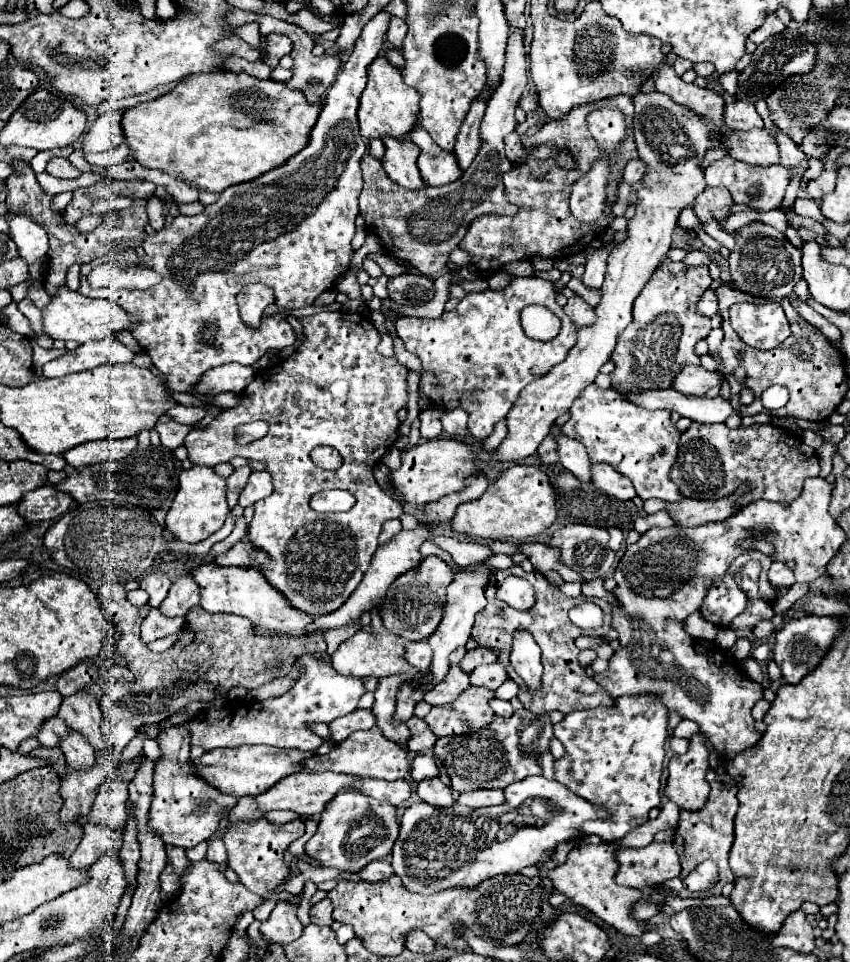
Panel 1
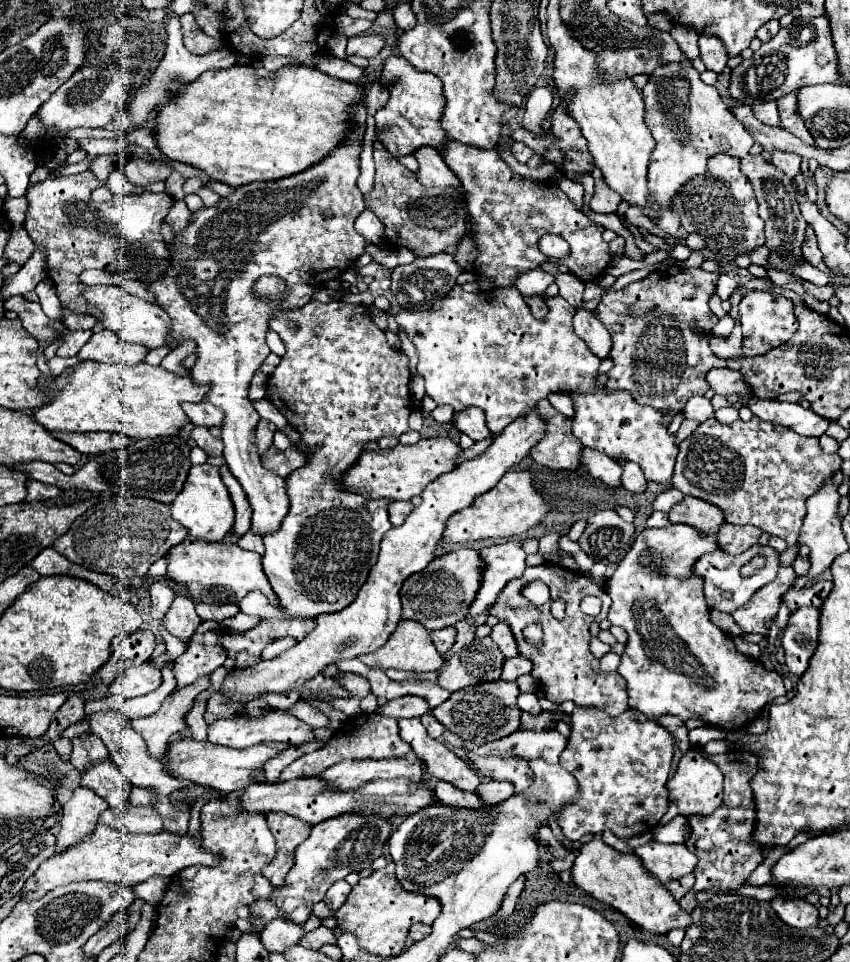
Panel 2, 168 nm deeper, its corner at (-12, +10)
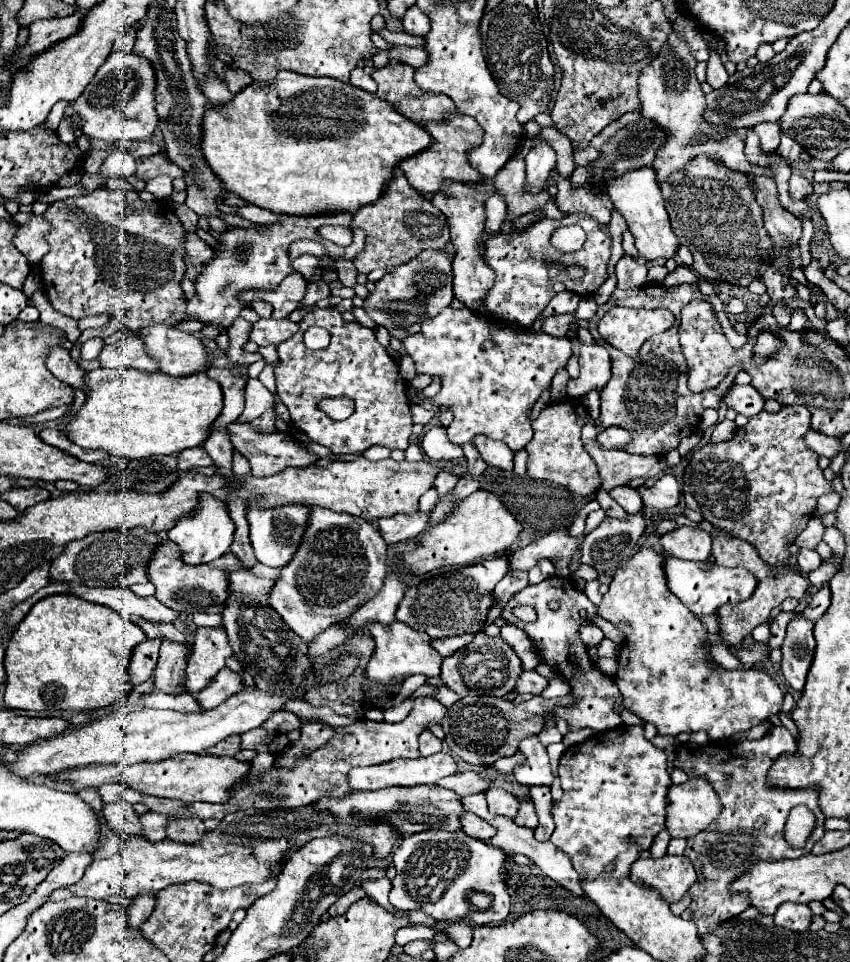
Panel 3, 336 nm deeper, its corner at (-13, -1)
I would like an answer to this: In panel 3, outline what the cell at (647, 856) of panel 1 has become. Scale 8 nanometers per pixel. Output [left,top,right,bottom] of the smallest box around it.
[630,856,696,902]

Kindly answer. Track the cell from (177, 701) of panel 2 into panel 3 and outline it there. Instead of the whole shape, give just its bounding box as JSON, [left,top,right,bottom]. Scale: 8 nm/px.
[196,668,244,709]

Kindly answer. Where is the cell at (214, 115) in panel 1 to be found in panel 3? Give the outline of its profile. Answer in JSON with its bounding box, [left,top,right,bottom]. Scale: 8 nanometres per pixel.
[200,72,432,216]

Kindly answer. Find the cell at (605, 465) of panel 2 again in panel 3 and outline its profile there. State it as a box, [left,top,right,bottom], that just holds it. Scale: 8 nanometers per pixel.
[608,486,642,514]

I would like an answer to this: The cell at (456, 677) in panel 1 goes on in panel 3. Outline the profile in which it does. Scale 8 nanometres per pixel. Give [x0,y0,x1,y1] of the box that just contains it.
[442,634,522,698]

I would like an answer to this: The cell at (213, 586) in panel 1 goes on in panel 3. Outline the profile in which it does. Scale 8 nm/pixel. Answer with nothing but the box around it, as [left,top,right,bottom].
[148,540,240,614]

